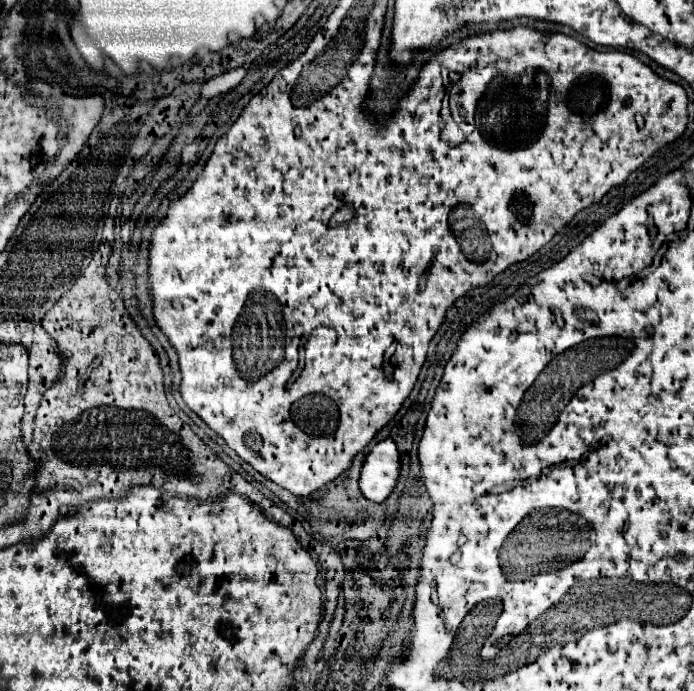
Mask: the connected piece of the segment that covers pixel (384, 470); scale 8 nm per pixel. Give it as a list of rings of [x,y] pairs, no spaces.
[[[392,438],[378,442],[372,452],[366,456],[360,490],[366,498],[374,502],[384,502],[396,488],[400,478],[400,450]]]

